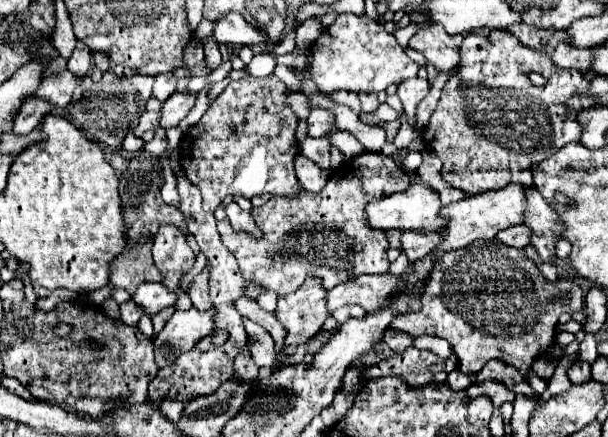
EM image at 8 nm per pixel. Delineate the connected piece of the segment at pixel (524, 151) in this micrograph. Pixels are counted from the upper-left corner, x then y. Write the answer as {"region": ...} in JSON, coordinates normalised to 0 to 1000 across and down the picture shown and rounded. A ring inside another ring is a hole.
{"region":[[[806,71],[803,80],[783,80],[783,76],[773,76],[763,85],[760,103],[757,103],[757,144],[753,144],[753,158],[747,158],[727,204],[727,227],[720,231],[720,245],[707,272],[707,286],[697,295],[697,323],[707,332],[707,341],[727,364],[730,382],[727,382],[727,405],[730,414],[737,414],[743,428],[750,432],[760,432],[773,446],[786,446],[786,442],[796,442],[799,432],[822,432],[826,423],[836,423],[839,414],[845,419],[859,419],[859,423],[875,423],[875,382],[885,378],[888,368],[901,364],[905,355],[911,355],[918,341],[924,341],[931,327],[941,327],[941,323],[954,323],[954,309],[957,309],[957,286],[951,281],[951,259],[954,249],[938,249],[931,240],[931,231],[944,217],[967,217],[974,222],[970,213],[970,190],[961,181],[961,172],[954,162],[944,162],[944,158],[924,158],[918,149],[911,149],[901,130],[898,130],[898,117],[885,117],[885,112],[872,112],[865,103],[859,103],[845,80],[839,80],[836,71]],[[872,167],[888,167],[898,190],[882,199],[875,195],[872,185]]]}

